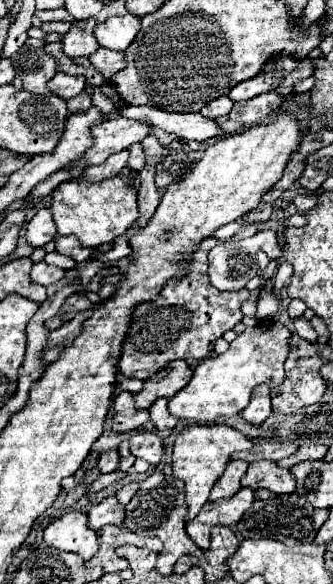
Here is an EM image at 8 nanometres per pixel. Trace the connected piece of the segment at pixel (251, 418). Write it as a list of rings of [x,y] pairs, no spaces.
[[[267,385],[255,387],[253,393],[251,393],[251,403],[241,411],[243,419],[253,423],[253,425],[261,425],[271,413],[273,413],[273,409],[271,409],[269,387]]]

